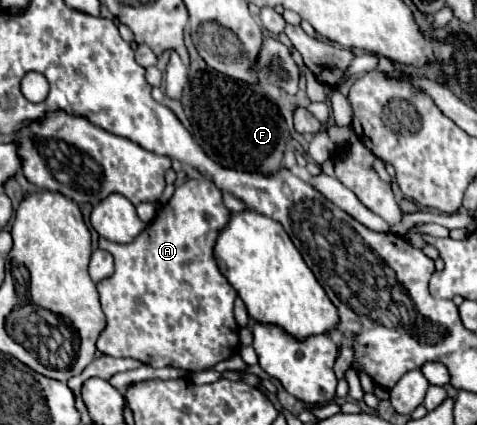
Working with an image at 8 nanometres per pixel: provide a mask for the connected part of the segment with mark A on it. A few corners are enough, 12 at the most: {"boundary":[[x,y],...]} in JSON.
{"boundary":[[187,179],[99,247],[97,349],[213,369],[239,351],[215,241],[231,211]]}

